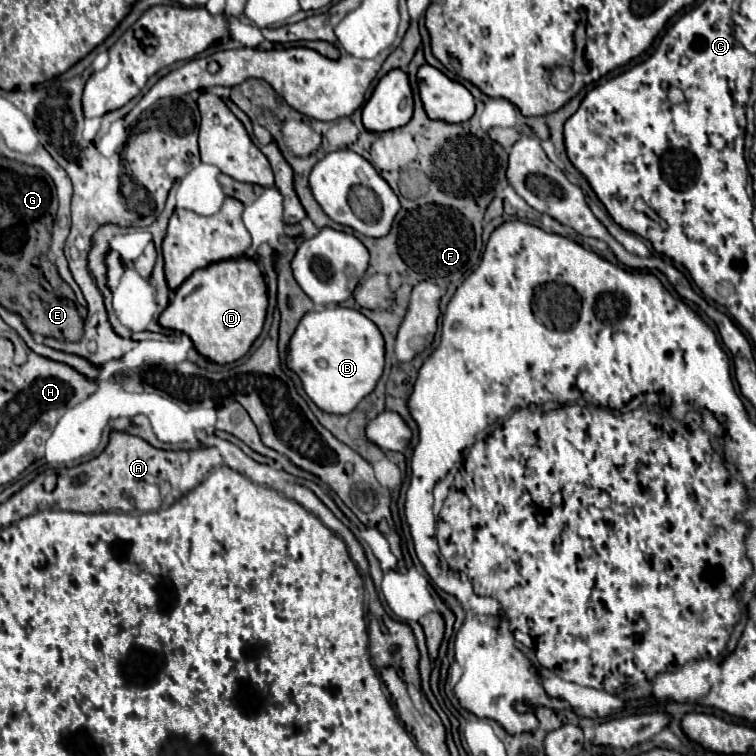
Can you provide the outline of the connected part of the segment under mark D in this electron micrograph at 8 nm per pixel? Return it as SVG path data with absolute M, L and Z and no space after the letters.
M250 256L220 260L194 272L162 312L160 324L184 332L196 350L212 362L226 364L242 358L262 332L268 308L268 290L260 266Z

